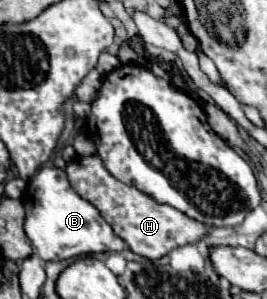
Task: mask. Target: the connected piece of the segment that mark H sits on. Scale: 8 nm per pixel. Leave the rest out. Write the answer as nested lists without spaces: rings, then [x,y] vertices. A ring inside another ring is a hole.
[[[96,154],[94,156],[76,156],[72,162],[68,162],[66,174],[68,174],[72,188],[84,200],[92,202],[100,210],[100,214],[112,226],[112,230],[138,256],[144,256],[148,260],[162,258],[164,254],[168,254],[170,250],[174,250],[178,246],[196,244],[208,232],[206,224],[200,224],[200,222],[188,218],[186,214],[182,214],[180,210],[176,210],[168,204],[160,204],[152,196],[140,192],[138,188],[116,180],[102,166],[102,160]]]

